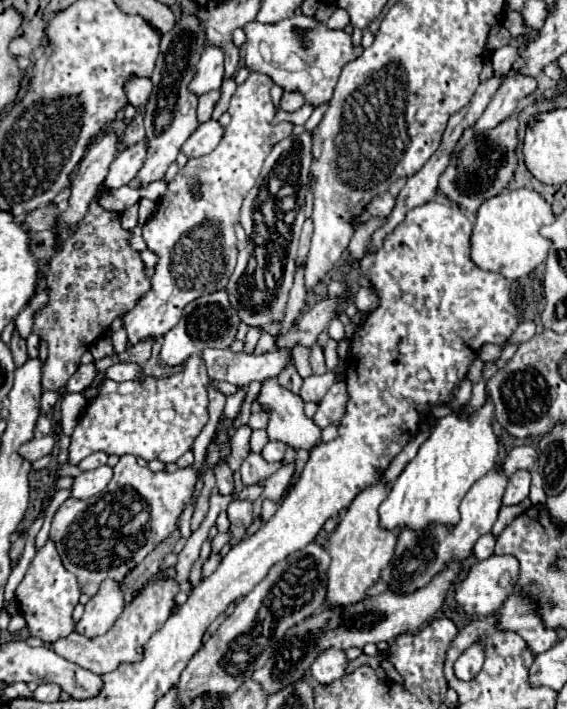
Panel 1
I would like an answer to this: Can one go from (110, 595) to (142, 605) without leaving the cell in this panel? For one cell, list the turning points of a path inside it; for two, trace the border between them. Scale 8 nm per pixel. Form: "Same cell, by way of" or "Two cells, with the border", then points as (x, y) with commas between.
Two cells, with the border (75, 631), (78, 635), (85, 636), (89, 640), (104, 636), (113, 627), (127, 602)

